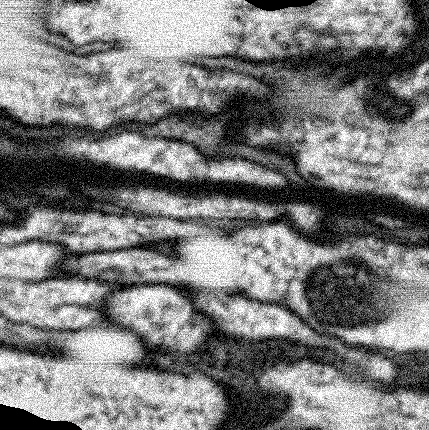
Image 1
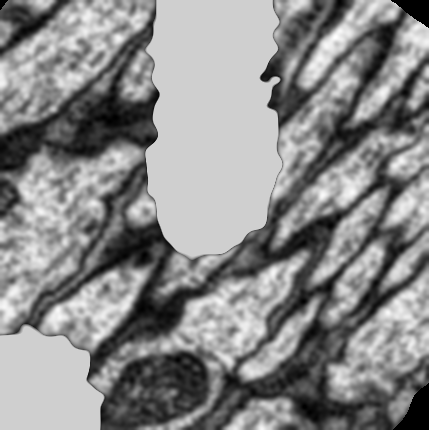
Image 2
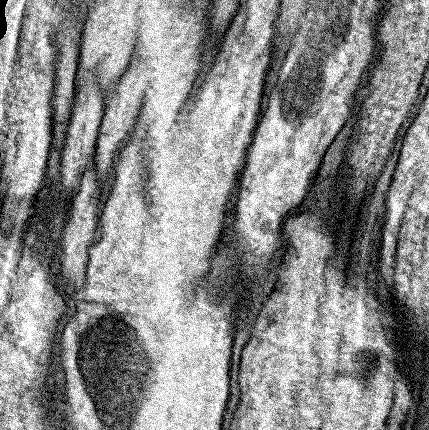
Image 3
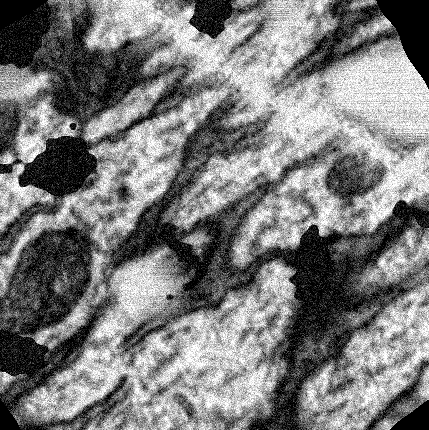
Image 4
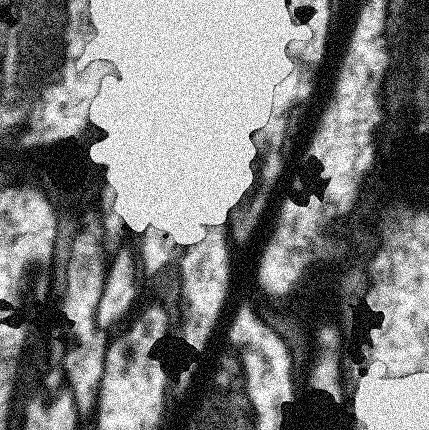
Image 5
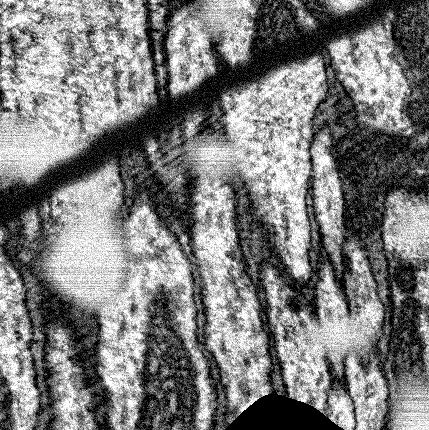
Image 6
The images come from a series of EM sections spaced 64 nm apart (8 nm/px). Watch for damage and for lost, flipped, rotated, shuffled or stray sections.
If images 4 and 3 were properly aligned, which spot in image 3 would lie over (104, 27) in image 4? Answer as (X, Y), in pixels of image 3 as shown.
(15, 172)

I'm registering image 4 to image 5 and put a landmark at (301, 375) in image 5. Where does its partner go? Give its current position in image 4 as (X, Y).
(402, 226)

